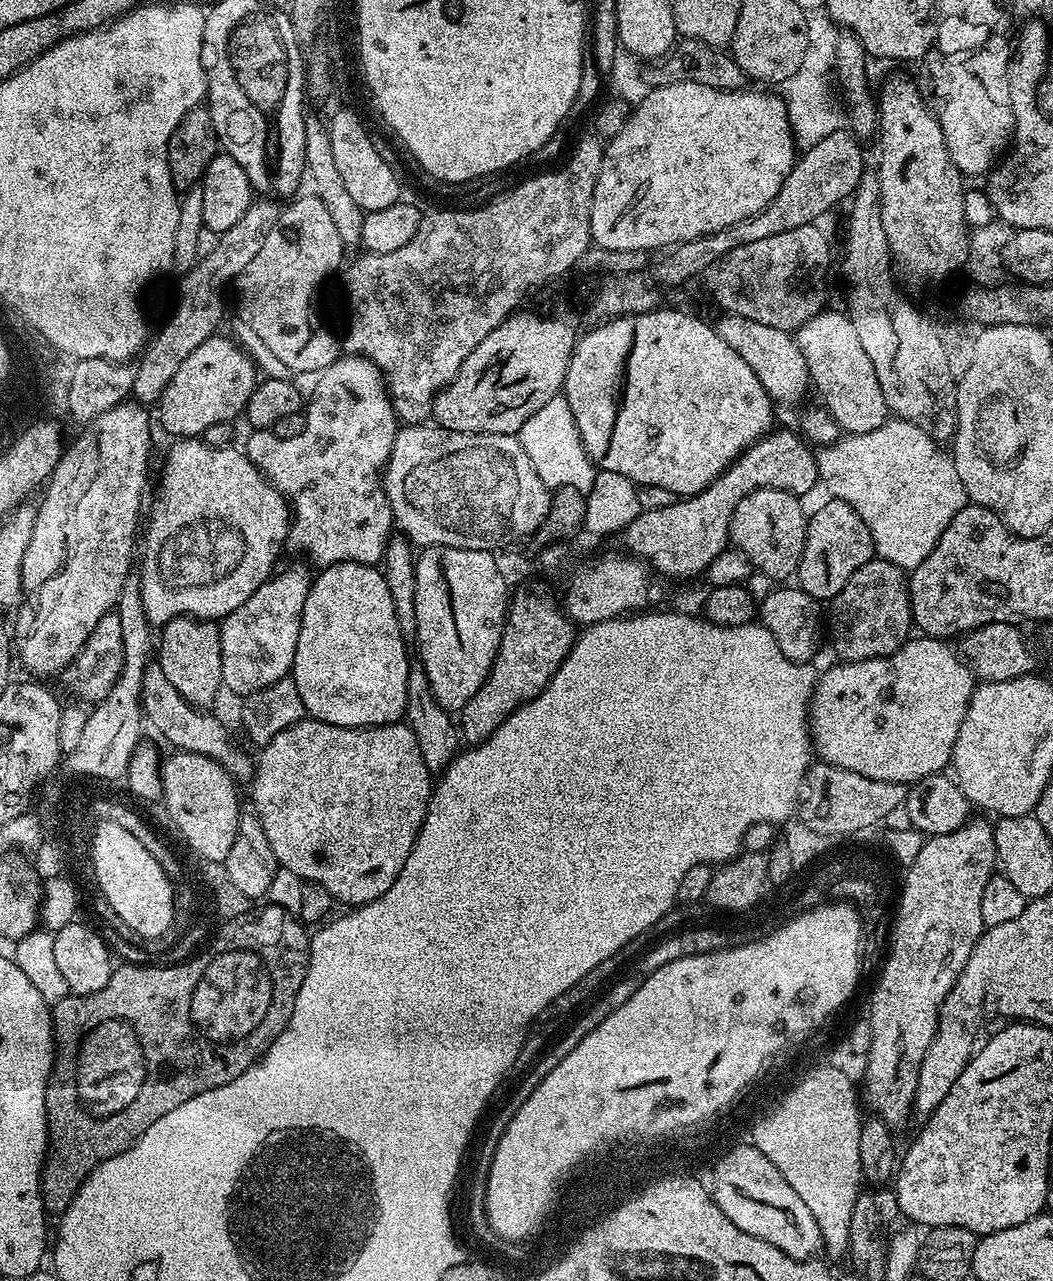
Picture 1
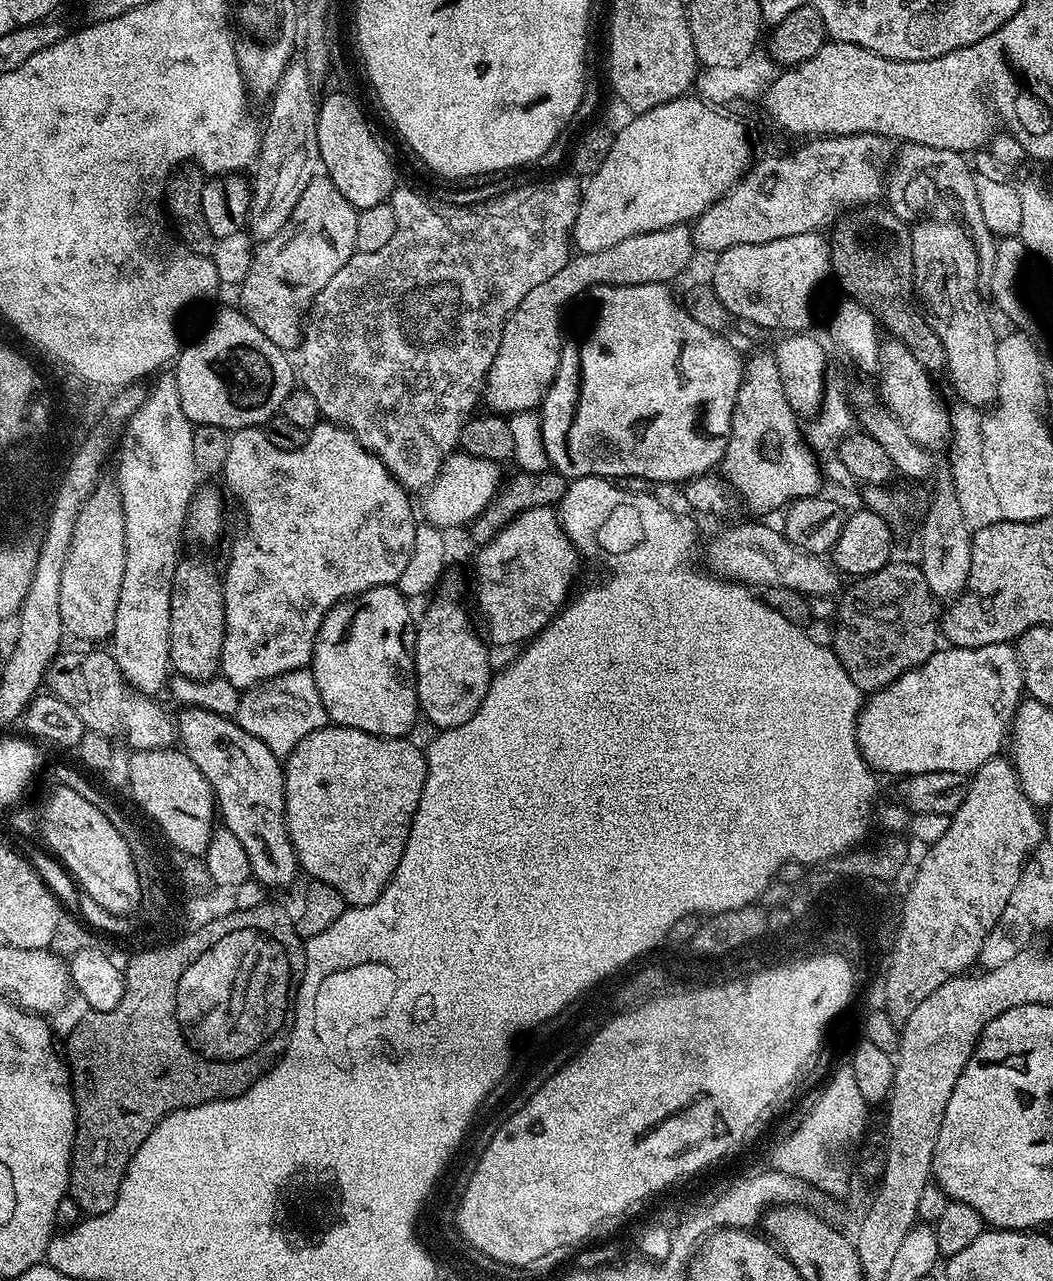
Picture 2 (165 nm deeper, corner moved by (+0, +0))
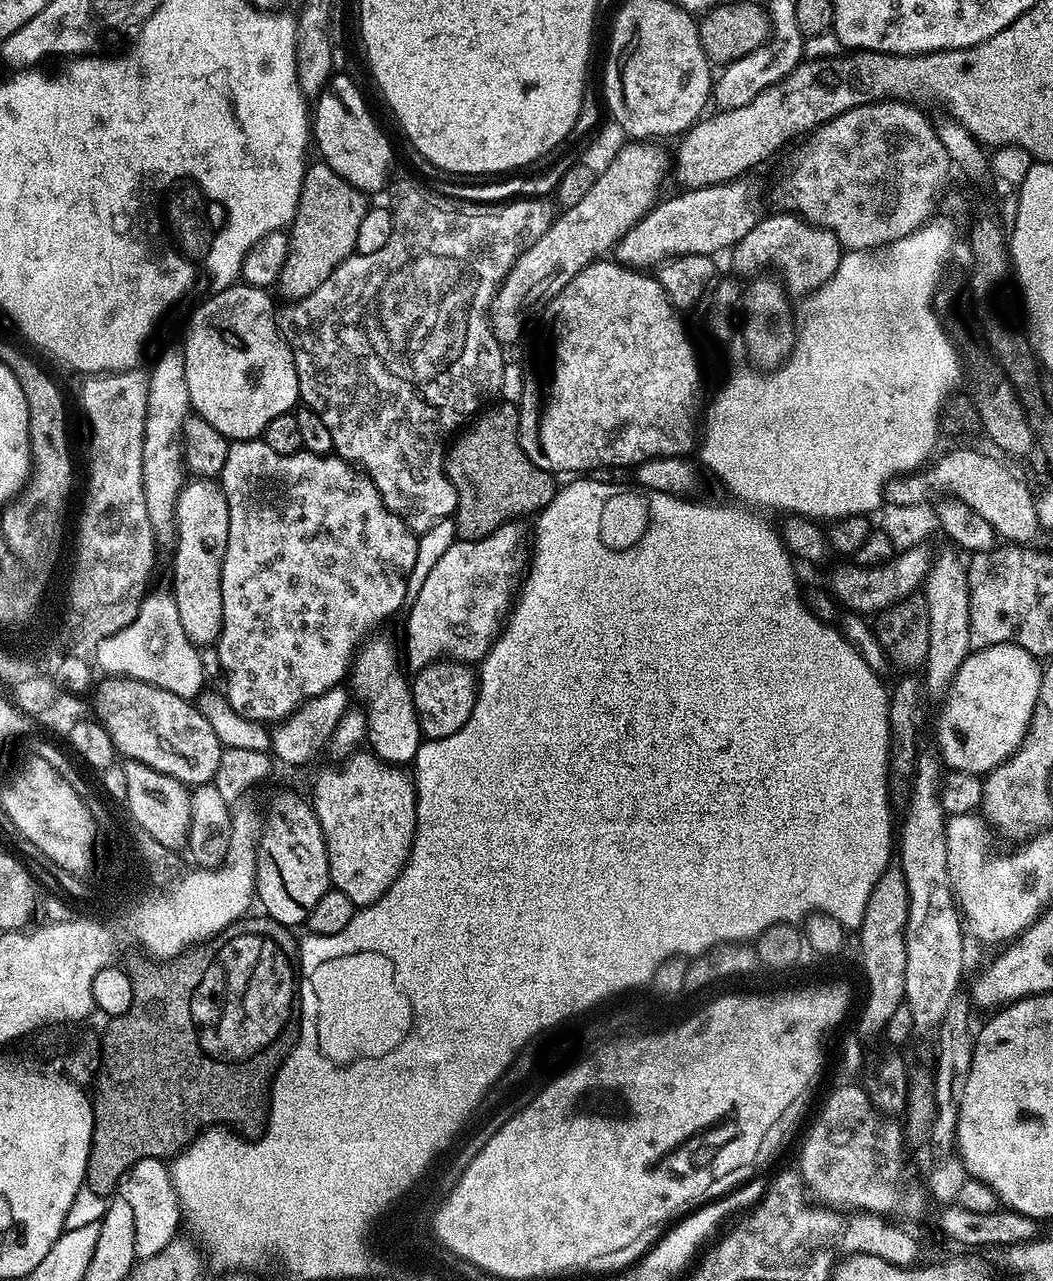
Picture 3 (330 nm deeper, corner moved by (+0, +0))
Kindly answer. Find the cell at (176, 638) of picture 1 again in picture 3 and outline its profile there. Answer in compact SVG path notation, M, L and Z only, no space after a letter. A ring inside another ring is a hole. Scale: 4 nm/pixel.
M192 478L180 489L176 499L176 557L172 560L170 591L182 618L182 628L197 646L215 645L222 622L222 562L230 530L226 494L212 478Z

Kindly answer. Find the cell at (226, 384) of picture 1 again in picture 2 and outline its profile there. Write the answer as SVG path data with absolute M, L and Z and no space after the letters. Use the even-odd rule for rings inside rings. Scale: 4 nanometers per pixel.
M239 307L224 308L212 321L208 324L208 329L193 342L192 345L181 347L180 355L174 361L174 375L178 382L178 398L182 398L182 410L186 414L186 418L192 421L193 425L209 424L210 426L222 426L229 430L237 428L255 429L258 426L264 426L272 416L277 415L283 409L286 398L294 387L294 364L288 361L289 353L285 349L274 346L274 342L270 342L270 338L266 338L266 334L262 334L262 330L258 330L258 326L254 326L254 322L250 322L248 315Z

